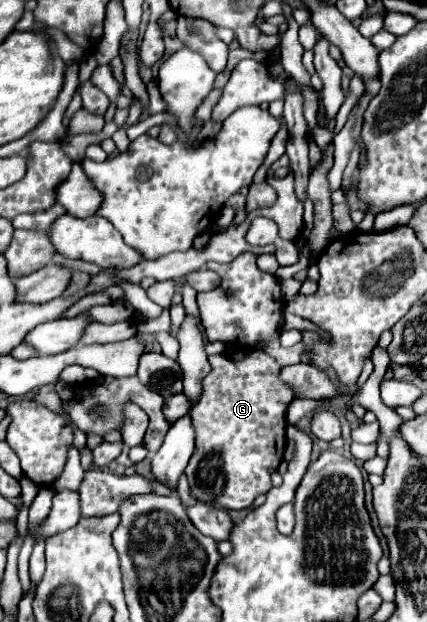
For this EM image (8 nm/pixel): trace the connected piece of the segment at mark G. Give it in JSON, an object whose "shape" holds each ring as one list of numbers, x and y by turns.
{"shape":[[252,351,240,361,228,355,212,355,210,365,212,371,208,379,204,379,202,399,192,409,196,451,186,467,186,475,190,481,190,491,198,497,198,501,216,503,216,507,224,509,246,509,258,495,268,493,272,487,270,475,278,469,286,447,286,421,282,419,286,417,290,401,296,399,296,391,280,379,282,365,264,355,264,351]]}

